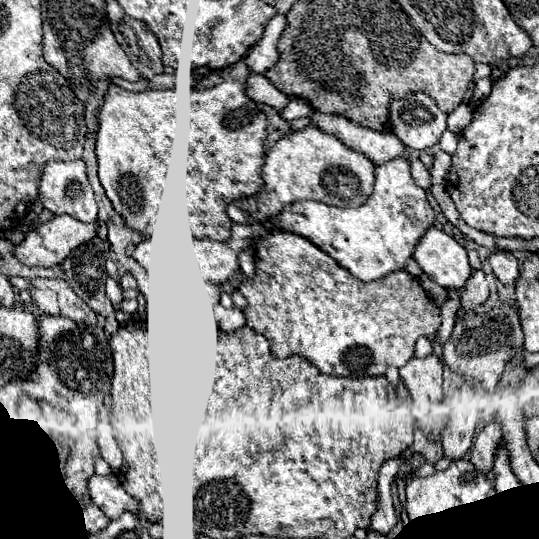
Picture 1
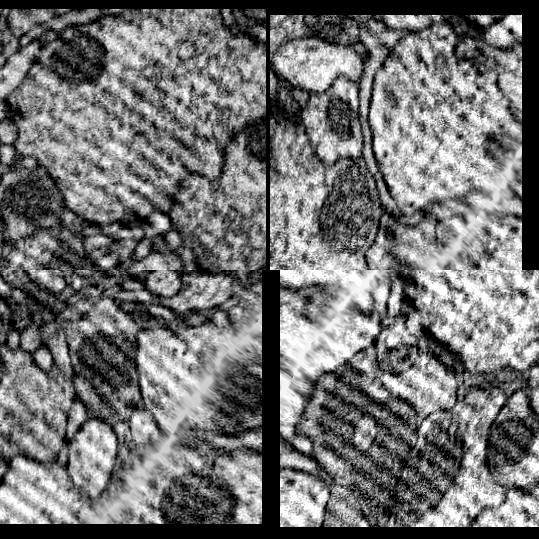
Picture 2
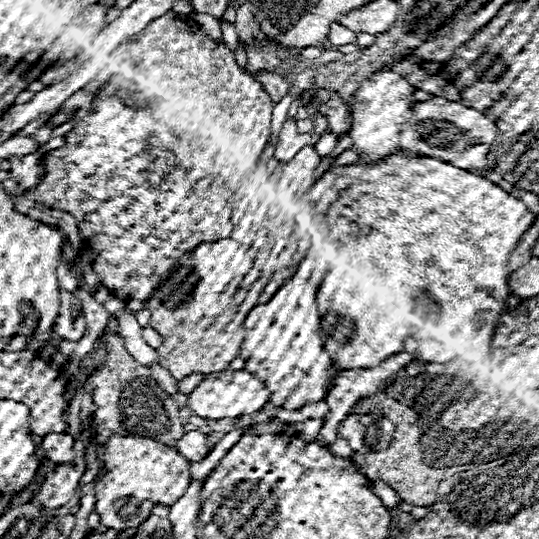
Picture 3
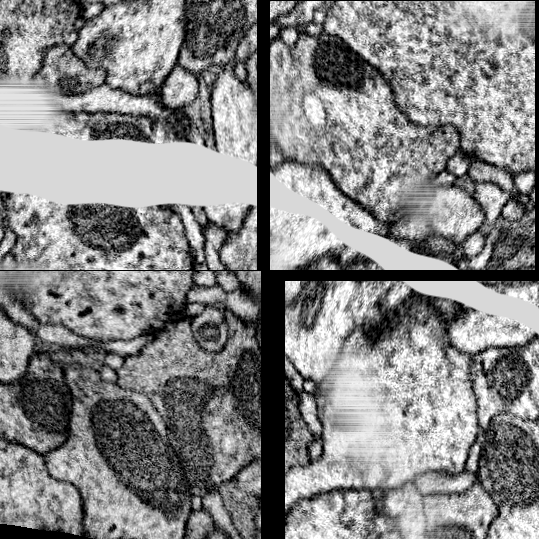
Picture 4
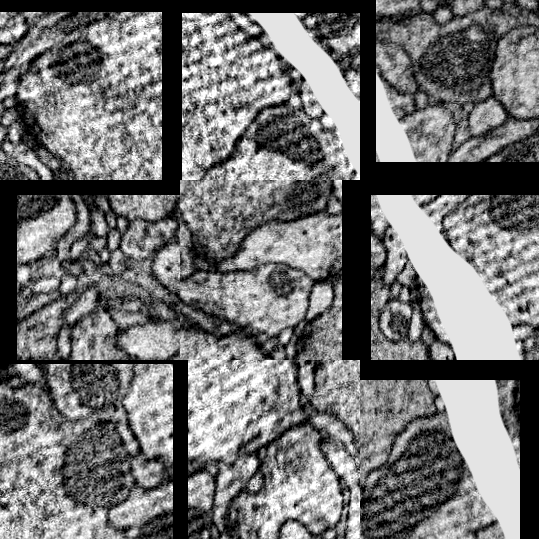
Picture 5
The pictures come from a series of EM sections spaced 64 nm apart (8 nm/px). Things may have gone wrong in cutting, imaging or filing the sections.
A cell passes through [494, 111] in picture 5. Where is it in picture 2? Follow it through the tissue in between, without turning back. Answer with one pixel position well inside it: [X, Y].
[142, 427]

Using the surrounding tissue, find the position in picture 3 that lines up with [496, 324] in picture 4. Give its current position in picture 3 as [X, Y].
[374, 132]

